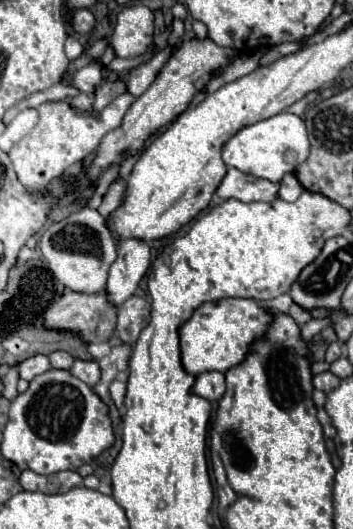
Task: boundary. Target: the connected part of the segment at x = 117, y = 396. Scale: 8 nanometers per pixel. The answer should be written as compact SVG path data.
M113 381L111 383L111 397L115 401L115 405L121 405L125 399L125 391L127 391L127 383L125 381Z

